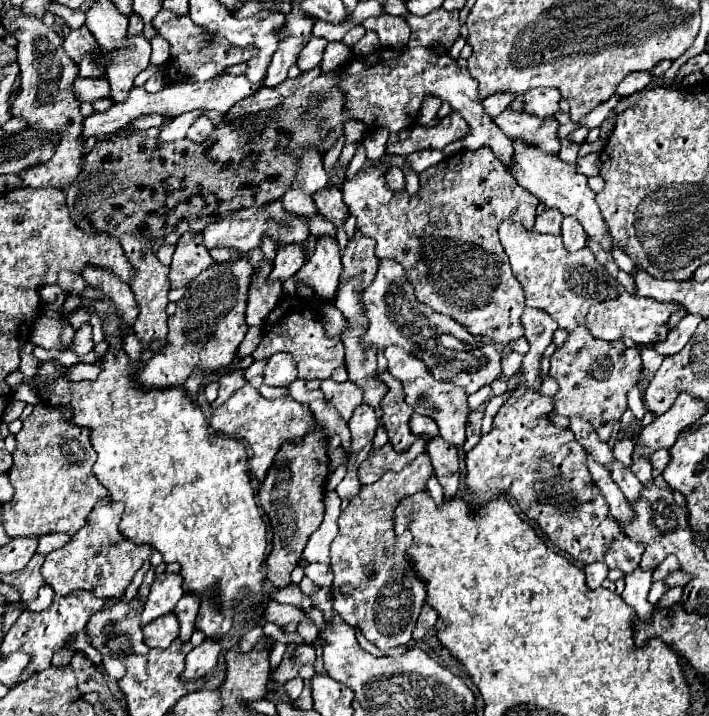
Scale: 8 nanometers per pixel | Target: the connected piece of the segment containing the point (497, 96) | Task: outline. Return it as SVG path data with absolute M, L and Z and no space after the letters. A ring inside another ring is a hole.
M494 93L484 99L484 109L490 117L496 117L498 113L502 113L502 109L506 109L514 101L514 97L516 97L514 93Z

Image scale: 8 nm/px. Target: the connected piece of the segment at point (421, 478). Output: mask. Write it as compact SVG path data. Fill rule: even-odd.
M418 457L412 465L404 467L402 473L384 473L376 483L362 487L338 519L340 533L330 547L330 567L334 571L334 611L344 623L356 627L378 649L394 649L412 641L412 631L426 597L422 581L418 581L410 561L406 559L406 549L412 545L412 539L408 533L396 539L392 515L400 499L426 487L430 473L432 465L428 457ZM390 551L392 571L388 573L382 571L382 567L390 563ZM388 611L392 611L392 617L384 617Z

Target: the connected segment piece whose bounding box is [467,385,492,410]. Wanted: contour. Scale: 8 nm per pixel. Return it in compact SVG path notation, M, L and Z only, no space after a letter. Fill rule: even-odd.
M486 385L479 389L476 393L469 395L467 401L470 409L475 410L484 402L486 402L491 395L491 392L491 387Z

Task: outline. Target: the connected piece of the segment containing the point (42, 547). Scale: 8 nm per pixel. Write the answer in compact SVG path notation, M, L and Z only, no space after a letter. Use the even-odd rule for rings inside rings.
M52 533L52 535L46 535L46 537L40 537L38 539L38 549L36 553L42 553L42 555L48 555L60 547L64 547L68 543L68 535L66 533Z

